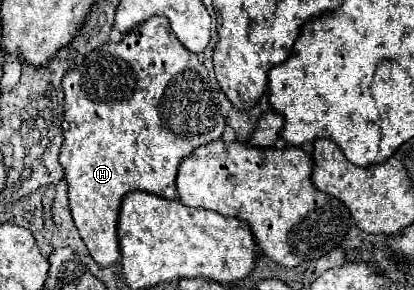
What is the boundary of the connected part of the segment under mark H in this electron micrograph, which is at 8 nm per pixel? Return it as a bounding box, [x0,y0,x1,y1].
[60,17,224,267]

